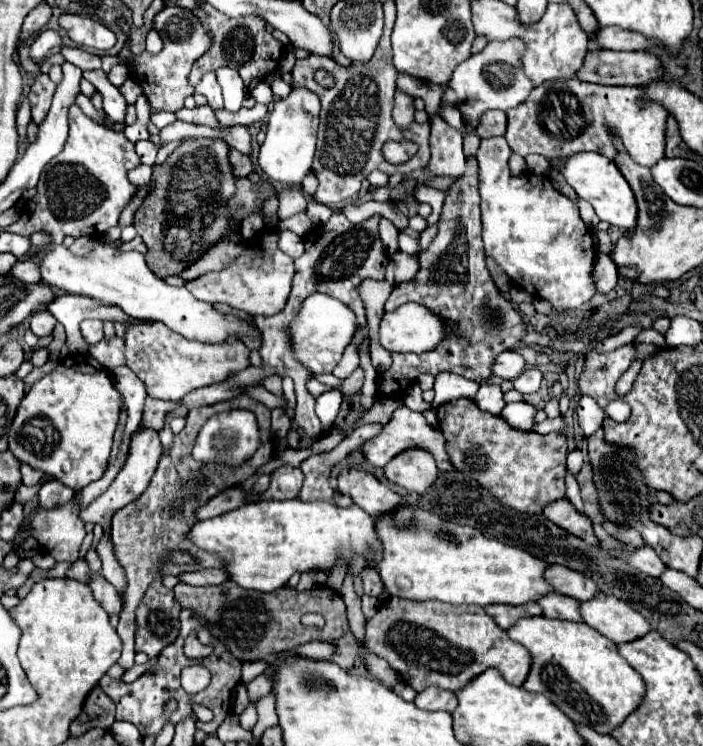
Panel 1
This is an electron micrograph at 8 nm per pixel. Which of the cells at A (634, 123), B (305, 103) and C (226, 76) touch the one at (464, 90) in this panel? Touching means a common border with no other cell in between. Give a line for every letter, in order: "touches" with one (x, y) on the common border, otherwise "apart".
A: touches (521, 102)
B: apart
C: apart

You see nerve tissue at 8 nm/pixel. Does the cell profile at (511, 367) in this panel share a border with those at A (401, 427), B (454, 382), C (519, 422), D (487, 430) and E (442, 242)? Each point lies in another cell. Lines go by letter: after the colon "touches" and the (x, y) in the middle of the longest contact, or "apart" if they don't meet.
A: apart
B: apart
C: apart
D: apart
E: touches (493, 361)

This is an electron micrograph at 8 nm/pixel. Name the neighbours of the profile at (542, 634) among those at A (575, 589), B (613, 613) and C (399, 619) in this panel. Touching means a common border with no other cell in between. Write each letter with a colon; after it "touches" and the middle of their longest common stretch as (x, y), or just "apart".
A: apart
B: touches (600, 633)
C: touches (523, 647)

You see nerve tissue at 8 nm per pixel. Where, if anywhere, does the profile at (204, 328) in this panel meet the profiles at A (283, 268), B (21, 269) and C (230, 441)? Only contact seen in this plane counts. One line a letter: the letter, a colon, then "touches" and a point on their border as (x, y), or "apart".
A: touches (196, 297)
B: touches (38, 271)
C: apart

